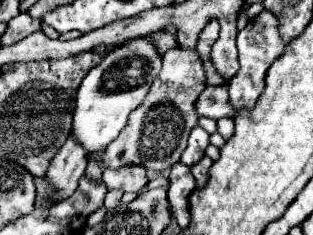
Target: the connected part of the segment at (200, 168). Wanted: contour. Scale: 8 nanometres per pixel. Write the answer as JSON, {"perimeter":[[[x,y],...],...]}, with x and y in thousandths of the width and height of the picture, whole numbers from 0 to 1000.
{"perimeter":[[[649,668],[629,702],[617,702],[617,719],[610,719],[610,736],[623,745],[623,762],[629,762],[629,804],[649,804],[655,796],[655,779],[661,779],[661,762],[668,762],[668,711],[681,702],[681,685],[668,677],[668,668]]]}

